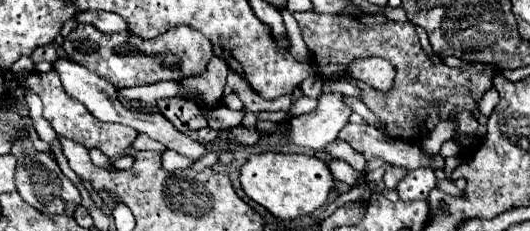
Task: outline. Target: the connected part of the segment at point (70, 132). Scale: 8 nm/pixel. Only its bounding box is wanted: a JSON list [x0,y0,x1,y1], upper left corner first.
[25,73,137,159]

